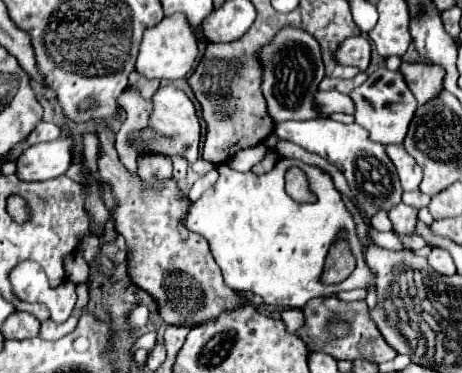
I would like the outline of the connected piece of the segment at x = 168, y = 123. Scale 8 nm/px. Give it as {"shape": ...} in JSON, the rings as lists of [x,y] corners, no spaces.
{"shape":[[[162,85],[154,93],[154,111],[150,115],[148,127],[140,133],[138,149],[144,149],[144,145],[152,145],[152,149],[160,149],[160,153],[168,153],[170,157],[182,153],[190,163],[194,163],[198,159],[198,143],[200,143],[200,119],[196,115],[194,103],[182,89],[174,85]]]}

